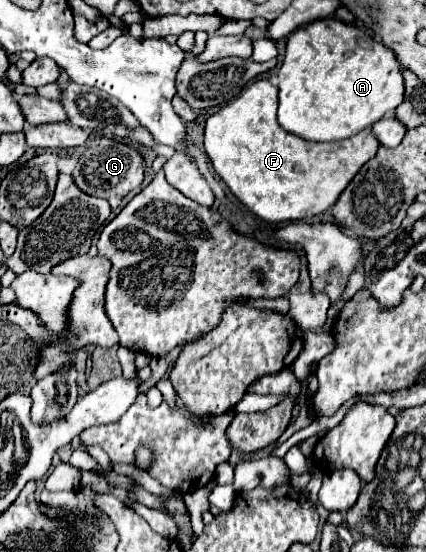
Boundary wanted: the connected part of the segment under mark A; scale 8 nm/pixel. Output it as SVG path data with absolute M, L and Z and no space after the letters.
M334 18L314 20L308 26L294 30L286 42L286 56L284 64L278 70L278 90L280 90L280 106L278 106L278 122L290 134L296 134L304 140L312 142L334 142L344 140L360 130L372 126L376 138L382 146L394 148L402 142L406 128L396 122L392 112L404 100L404 82L402 82L402 68L390 48L376 42L364 30L352 24L344 24Z

